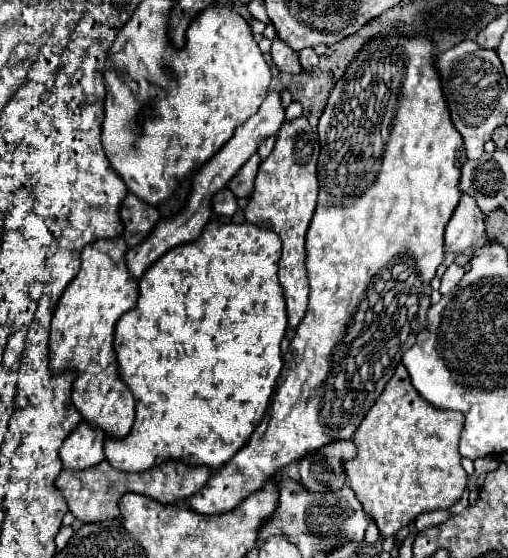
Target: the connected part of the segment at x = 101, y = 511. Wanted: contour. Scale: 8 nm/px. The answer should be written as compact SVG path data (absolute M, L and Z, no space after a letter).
M106 460L100 462L98 466L94 466L92 470L80 470L80 472L60 472L60 476L56 478L56 488L62 492L62 496L68 502L70 512L80 520L80 522L104 522L104 520L112 520L118 516L118 500L122 494L126 492L138 492L138 494L148 494L154 496L158 502L162 504L172 504L176 500L162 500L162 496L170 494L170 488L166 488L166 476L146 476L146 482L142 480L142 472L140 474L126 474L126 472L118 472L114 470Z

